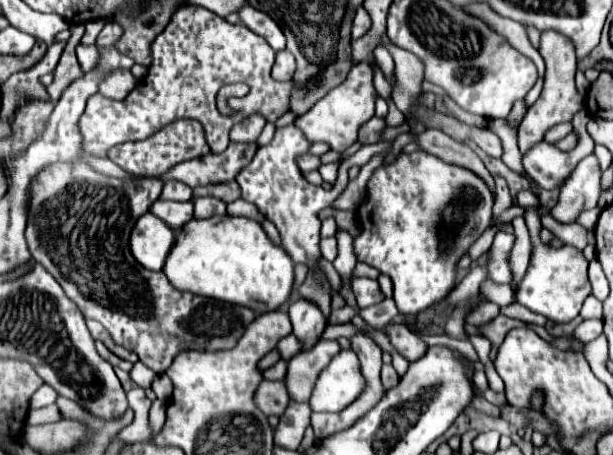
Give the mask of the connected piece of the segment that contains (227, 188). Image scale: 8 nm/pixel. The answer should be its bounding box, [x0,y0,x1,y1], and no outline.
[193,180,241,204]

